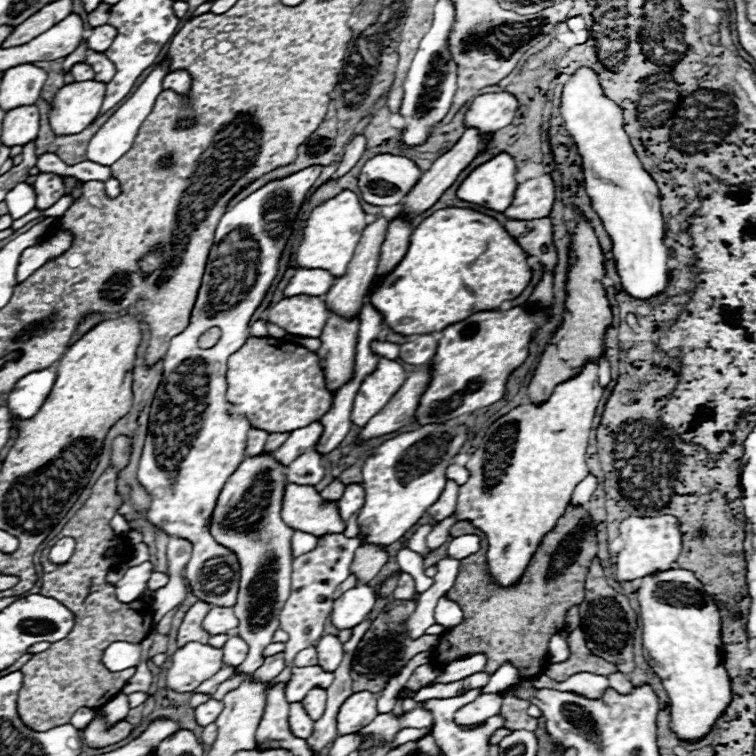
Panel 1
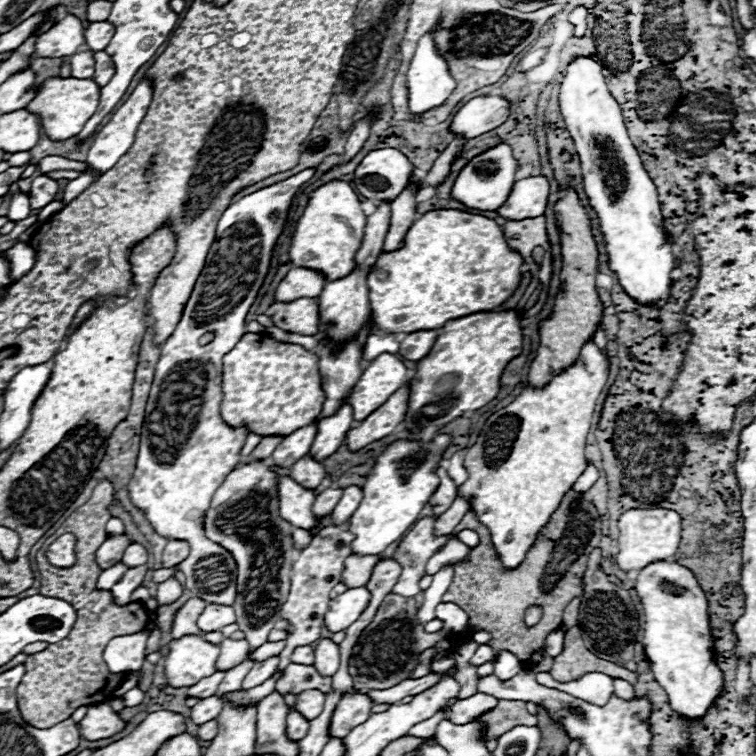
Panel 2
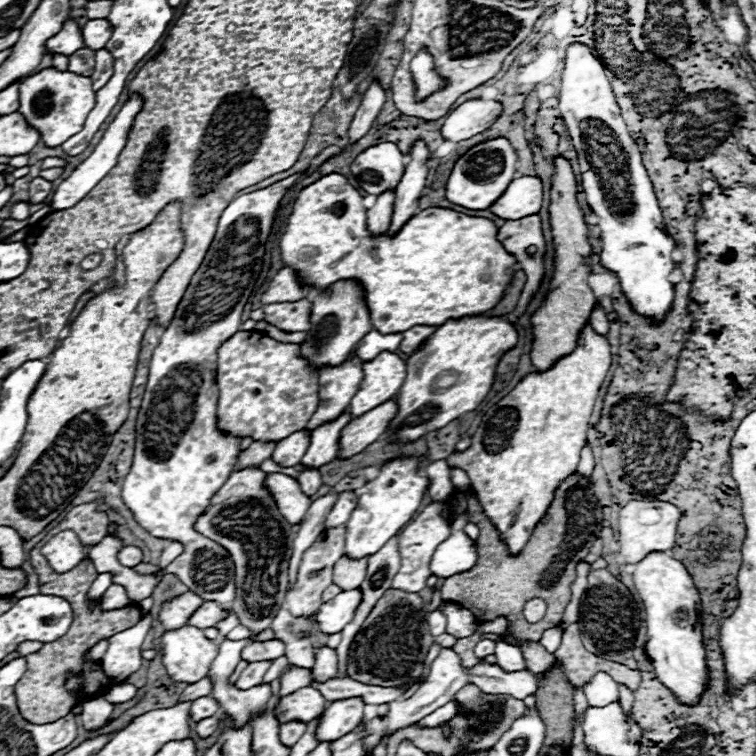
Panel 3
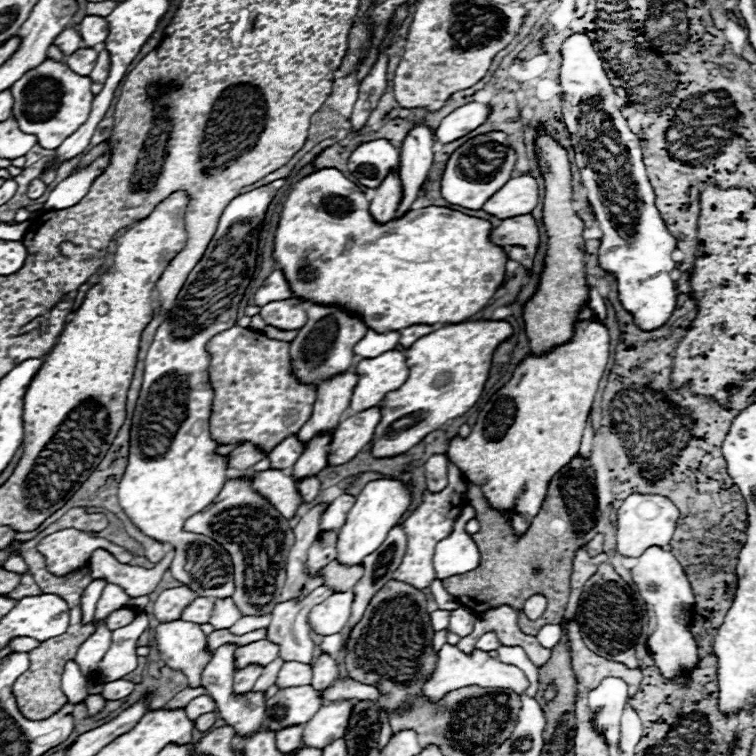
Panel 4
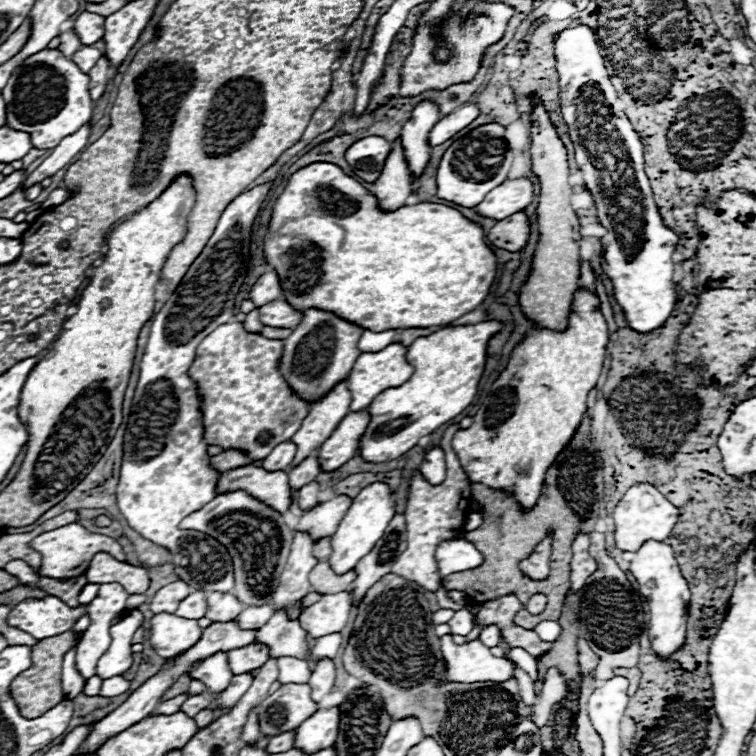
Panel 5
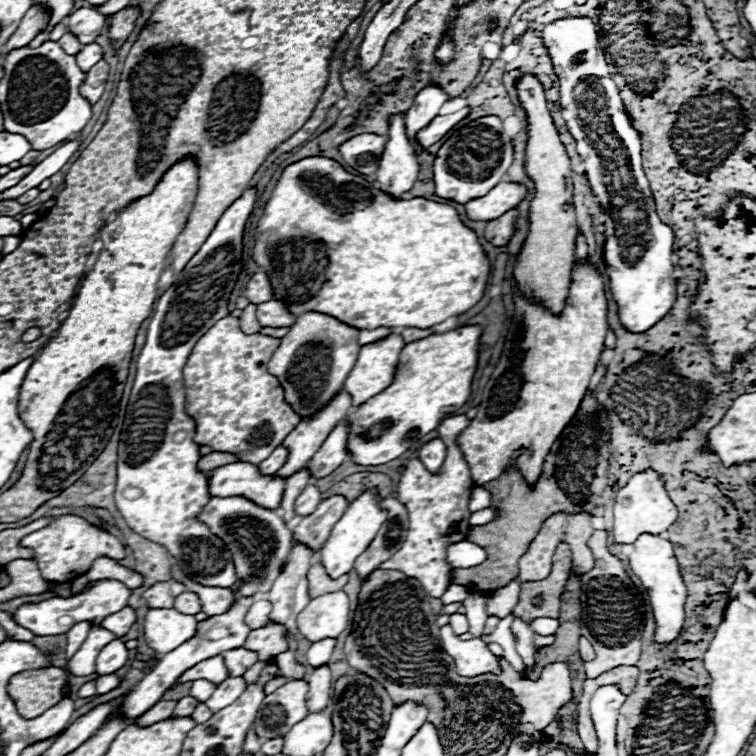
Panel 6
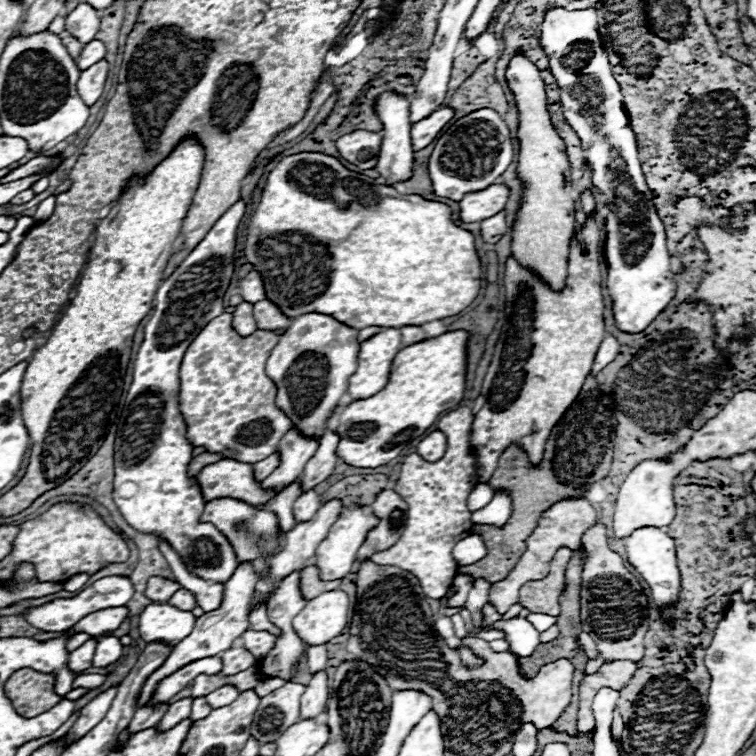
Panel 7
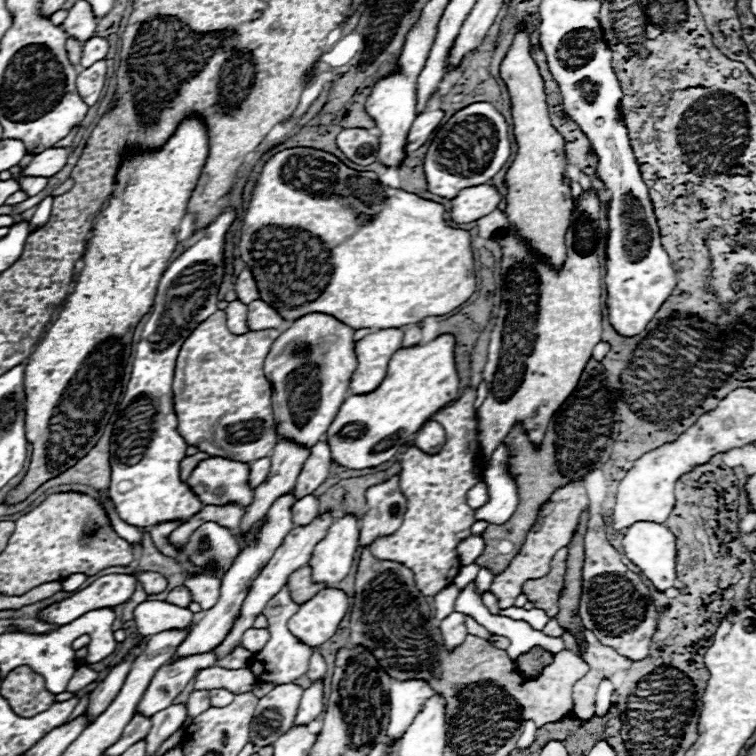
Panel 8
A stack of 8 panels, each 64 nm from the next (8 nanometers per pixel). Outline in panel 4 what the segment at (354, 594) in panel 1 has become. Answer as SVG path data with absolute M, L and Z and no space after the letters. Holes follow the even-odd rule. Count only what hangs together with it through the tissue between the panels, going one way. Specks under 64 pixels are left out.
M336 592L322 604L314 606L308 616L312 630L322 636L340 632L350 618L352 602L354 602L354 592Z

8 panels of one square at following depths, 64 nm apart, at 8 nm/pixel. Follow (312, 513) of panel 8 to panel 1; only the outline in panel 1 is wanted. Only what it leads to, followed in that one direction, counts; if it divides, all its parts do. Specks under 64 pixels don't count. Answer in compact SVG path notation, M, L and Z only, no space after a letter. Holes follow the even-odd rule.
M314 448L306 450L286 466L286 478L288 482L298 482L300 486L316 486L324 478L322 454L318 454Z

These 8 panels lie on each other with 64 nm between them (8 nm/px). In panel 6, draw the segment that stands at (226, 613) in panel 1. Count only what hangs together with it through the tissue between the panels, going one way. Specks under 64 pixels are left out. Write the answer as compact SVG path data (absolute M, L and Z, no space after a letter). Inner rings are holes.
M184 592L184 594L180 594L180 596L176 598L174 608L176 608L180 614L192 614L192 616L194 616L194 614L202 612L202 602L200 602L200 598L198 598L196 592Z

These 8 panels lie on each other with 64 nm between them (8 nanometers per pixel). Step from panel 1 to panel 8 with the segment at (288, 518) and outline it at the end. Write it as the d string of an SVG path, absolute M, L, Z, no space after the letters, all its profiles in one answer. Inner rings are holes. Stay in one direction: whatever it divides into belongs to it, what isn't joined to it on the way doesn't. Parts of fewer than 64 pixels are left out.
M210 458L196 466L186 480L204 504L236 502L248 506L254 502L254 490L248 486L250 466L228 458Z

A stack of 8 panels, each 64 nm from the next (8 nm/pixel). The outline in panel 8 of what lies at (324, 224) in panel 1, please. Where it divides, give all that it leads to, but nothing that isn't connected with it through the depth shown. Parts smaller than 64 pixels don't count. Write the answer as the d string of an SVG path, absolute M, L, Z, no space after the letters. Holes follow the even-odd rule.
M314 148L280 150L278 154L274 154L266 162L266 166L264 166L264 170L256 182L256 188L252 192L252 200L250 200L250 206L244 214L244 222L242 222L240 258L252 270L252 274L258 282L260 298L264 302L268 302L270 306L274 306L284 320L296 320L304 314L322 312L322 314L334 316L336 320L344 322L346 326L350 326L354 330L360 330L360 328L402 328L406 324L422 322L428 316L444 316L444 314L454 312L464 302L468 302L468 298L476 290L470 234L466 230L460 230L460 228L450 228L444 220L444 212L446 210L442 204L432 202L432 200L424 200L424 198L410 194L410 192L404 192L404 190L382 186L374 172L352 170L328 152L314 150Z

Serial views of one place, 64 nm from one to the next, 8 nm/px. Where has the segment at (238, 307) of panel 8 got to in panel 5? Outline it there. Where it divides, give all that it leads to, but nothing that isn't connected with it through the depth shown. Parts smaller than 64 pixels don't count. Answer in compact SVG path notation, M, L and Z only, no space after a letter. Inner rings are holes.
M252 310L250 314L246 314L244 328L246 328L246 330L250 330L250 332L260 332L260 330L264 328L264 324L260 322L260 314L258 314L258 310Z

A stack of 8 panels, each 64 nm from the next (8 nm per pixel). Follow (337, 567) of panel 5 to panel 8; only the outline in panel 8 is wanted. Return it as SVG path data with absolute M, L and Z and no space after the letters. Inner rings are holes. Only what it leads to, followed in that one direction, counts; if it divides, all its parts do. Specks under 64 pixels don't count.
M346 514L330 526L326 538L314 546L310 566L314 582L332 586L340 582L352 568L354 554L358 550L360 526L358 518Z

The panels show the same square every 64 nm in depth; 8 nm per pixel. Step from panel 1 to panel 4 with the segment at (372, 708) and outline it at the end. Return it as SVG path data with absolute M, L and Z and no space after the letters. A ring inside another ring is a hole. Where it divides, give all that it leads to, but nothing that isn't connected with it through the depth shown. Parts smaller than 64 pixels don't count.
M350 702L328 704L318 710L318 714L304 724L304 744L310 748L324 748L330 742L342 738L348 730L348 720L354 712Z

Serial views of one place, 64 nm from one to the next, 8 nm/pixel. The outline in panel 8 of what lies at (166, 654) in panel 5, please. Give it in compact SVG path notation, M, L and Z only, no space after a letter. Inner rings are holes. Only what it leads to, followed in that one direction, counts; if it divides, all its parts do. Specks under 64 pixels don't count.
M148 600L134 610L134 620L138 622L138 634L150 638L162 630L186 630L192 622L192 612L168 602Z

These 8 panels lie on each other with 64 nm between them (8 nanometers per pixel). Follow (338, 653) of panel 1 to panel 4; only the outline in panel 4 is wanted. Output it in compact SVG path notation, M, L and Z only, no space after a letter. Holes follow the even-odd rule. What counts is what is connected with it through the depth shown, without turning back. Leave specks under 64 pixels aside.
M322 652L322 654L314 660L312 670L314 670L312 686L314 686L318 692L322 692L324 688L328 688L328 686L332 684L332 680L338 678L338 662L336 662L330 654L326 654L326 652Z

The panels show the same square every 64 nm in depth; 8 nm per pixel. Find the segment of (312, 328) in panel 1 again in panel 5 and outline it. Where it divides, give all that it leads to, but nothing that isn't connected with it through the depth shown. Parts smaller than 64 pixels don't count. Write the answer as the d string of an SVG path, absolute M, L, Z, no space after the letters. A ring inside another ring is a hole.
M274 300L268 302L266 306L258 308L260 310L260 320L264 326L272 328L294 328L298 322L302 322L302 312L294 310L286 300Z

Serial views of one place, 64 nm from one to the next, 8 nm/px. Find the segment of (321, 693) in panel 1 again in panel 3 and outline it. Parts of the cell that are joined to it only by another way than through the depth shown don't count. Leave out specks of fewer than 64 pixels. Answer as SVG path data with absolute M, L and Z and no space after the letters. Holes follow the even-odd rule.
M300 688L294 694L280 698L280 706L276 712L282 724L288 720L310 722L322 714L324 706L326 706L326 700L316 688Z

